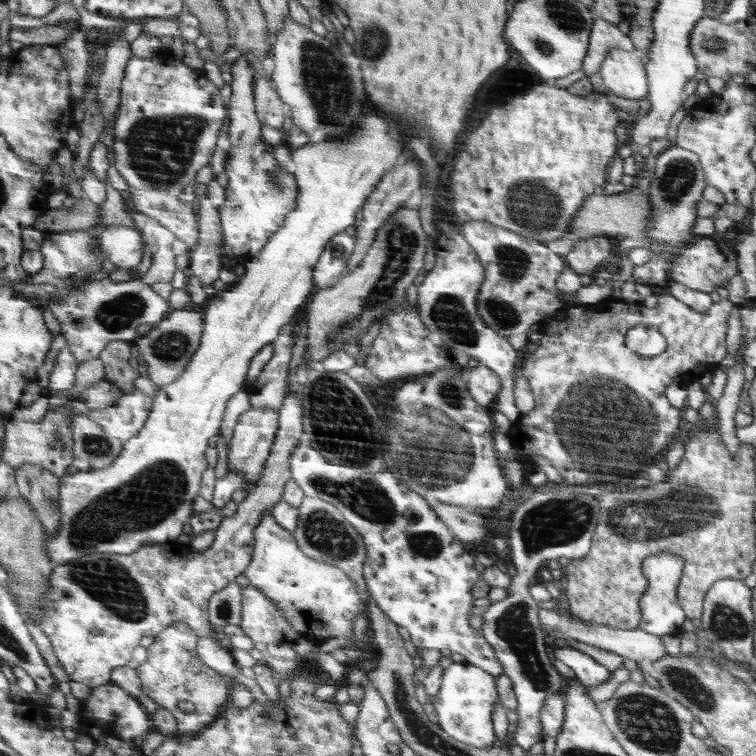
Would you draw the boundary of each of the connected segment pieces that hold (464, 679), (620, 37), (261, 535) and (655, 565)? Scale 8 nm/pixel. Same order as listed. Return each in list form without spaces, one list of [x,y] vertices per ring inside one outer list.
[[[466,661],[453,662],[442,672],[441,686],[432,700],[439,727],[460,742],[474,748],[490,748],[496,744],[493,728],[494,704],[498,704],[497,679],[478,665]]]
[[[598,18],[590,35],[589,54],[585,56],[585,60],[582,63],[581,69],[585,77],[592,76],[592,74],[596,74],[600,70],[608,50],[612,50],[612,48],[627,51],[636,50],[623,27]]]
[[[270,510],[264,512],[261,524],[258,524],[254,532],[253,560],[243,574],[253,587],[260,589],[266,597],[270,597],[278,605],[280,613],[290,621],[294,629],[316,645],[330,638],[354,634],[354,617],[360,616],[360,613],[364,611],[364,604],[360,602],[354,581],[338,568],[328,567],[306,556],[301,546],[294,540],[293,532],[278,526]]]
[[[650,555],[644,561],[643,573],[649,580],[649,586],[640,600],[641,622],[639,628],[656,636],[664,636],[670,632],[674,632],[674,634],[684,633],[682,624],[686,618],[684,618],[684,609],[678,602],[677,596],[678,581],[681,577],[679,564],[668,556]]]

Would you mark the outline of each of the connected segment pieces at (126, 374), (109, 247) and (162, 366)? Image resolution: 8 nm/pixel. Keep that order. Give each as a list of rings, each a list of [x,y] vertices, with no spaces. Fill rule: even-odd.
[[[116,341],[108,344],[101,360],[105,363],[107,378],[116,382],[125,393],[134,392],[136,386],[134,380],[138,380],[142,374],[136,368],[132,355],[131,341]]]
[[[112,225],[102,233],[102,244],[104,244],[106,258],[114,262],[117,268],[124,268],[130,272],[134,272],[134,269],[140,266],[144,260],[144,243],[145,237],[138,226]]]
[[[173,310],[171,314],[148,335],[137,339],[136,345],[148,362],[149,378],[161,388],[175,383],[190,367],[201,348],[205,332],[205,316],[190,310]]]

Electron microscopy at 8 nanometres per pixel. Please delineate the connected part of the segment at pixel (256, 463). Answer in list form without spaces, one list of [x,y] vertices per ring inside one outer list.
[[[250,407],[239,421],[237,432],[232,440],[232,448],[229,448],[229,471],[242,471],[246,475],[246,486],[242,490],[250,493],[250,487],[258,481],[262,475],[266,459],[270,456],[270,449],[274,439],[277,438],[279,412],[272,407]]]

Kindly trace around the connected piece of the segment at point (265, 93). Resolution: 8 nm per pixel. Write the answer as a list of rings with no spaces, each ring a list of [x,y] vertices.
[[[257,77],[254,81],[258,120],[261,120],[262,124],[267,124],[268,126],[272,126],[272,128],[282,130],[282,124],[286,120],[284,106],[287,104],[278,97],[269,79]]]

